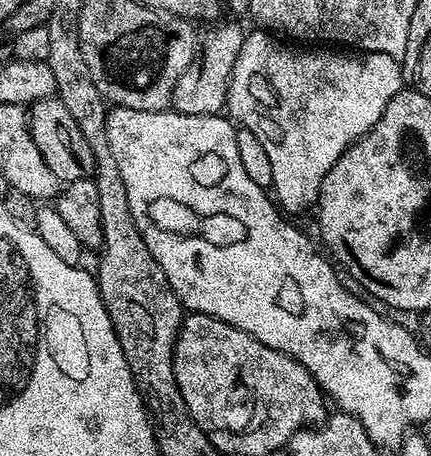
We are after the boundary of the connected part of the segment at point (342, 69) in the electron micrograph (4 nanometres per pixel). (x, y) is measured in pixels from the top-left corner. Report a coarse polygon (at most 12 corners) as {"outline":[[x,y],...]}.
{"outline":[[245,34],[226,111],[287,214],[405,86],[373,51]]}

